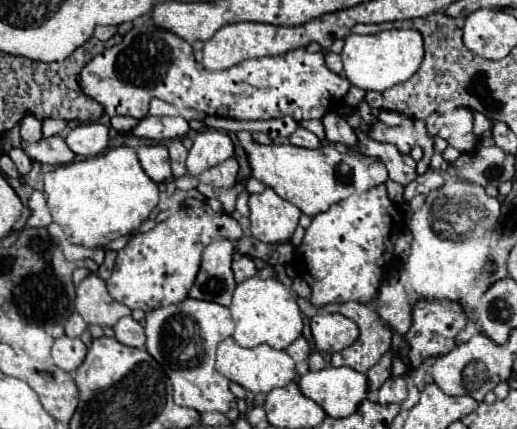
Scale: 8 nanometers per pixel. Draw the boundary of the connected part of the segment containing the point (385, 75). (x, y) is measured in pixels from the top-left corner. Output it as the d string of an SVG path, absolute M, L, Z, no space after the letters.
M391 29L377 35L347 35L341 51L343 75L359 89L385 91L397 83L407 81L421 65L423 39L415 29Z

